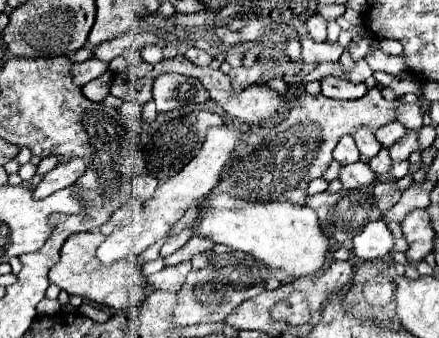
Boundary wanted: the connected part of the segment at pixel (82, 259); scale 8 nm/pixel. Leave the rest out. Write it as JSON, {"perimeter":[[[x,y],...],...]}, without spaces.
{"perimeter":[[[100,232],[72,234],[60,250],[60,260],[50,268],[50,282],[60,290],[66,290],[70,296],[76,294],[116,310],[140,306],[146,298],[146,278],[140,274],[136,260],[118,260],[112,266],[100,266],[94,254],[102,240],[104,236]]]}

